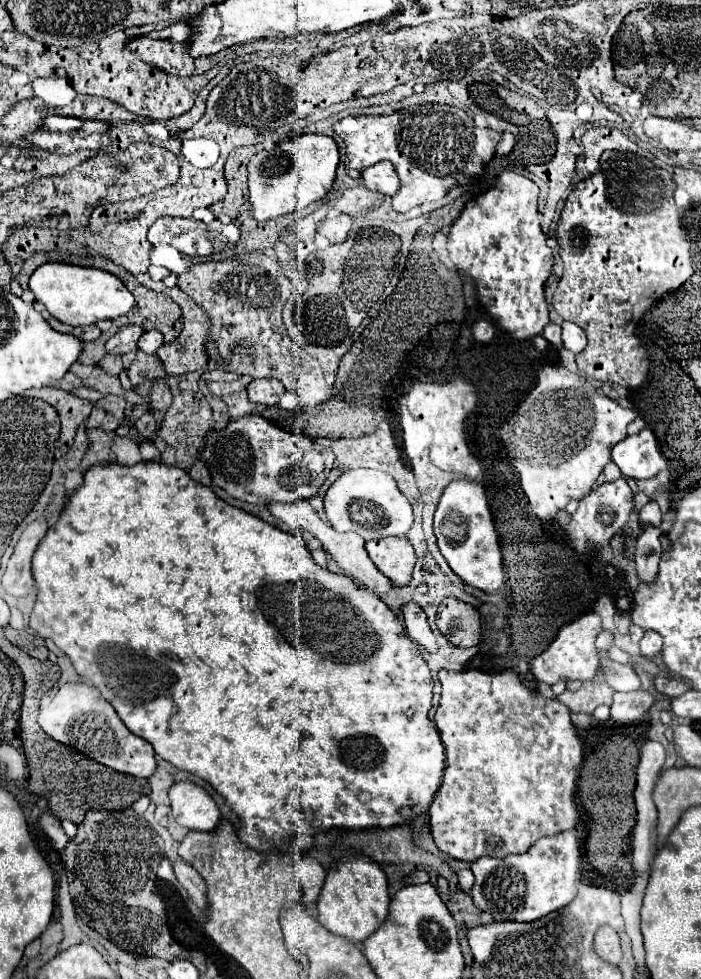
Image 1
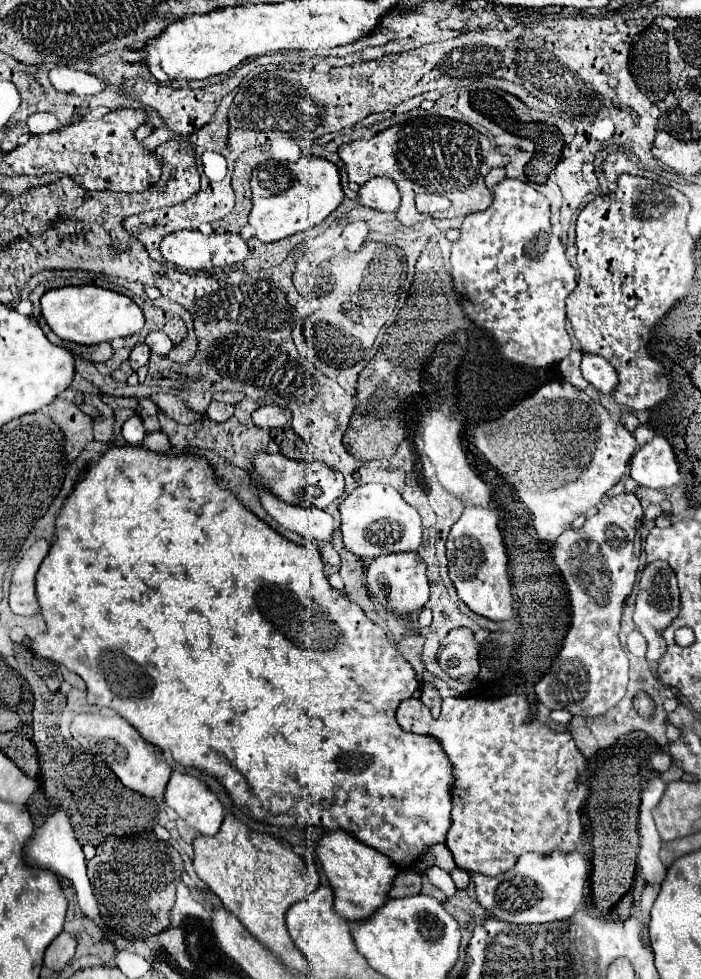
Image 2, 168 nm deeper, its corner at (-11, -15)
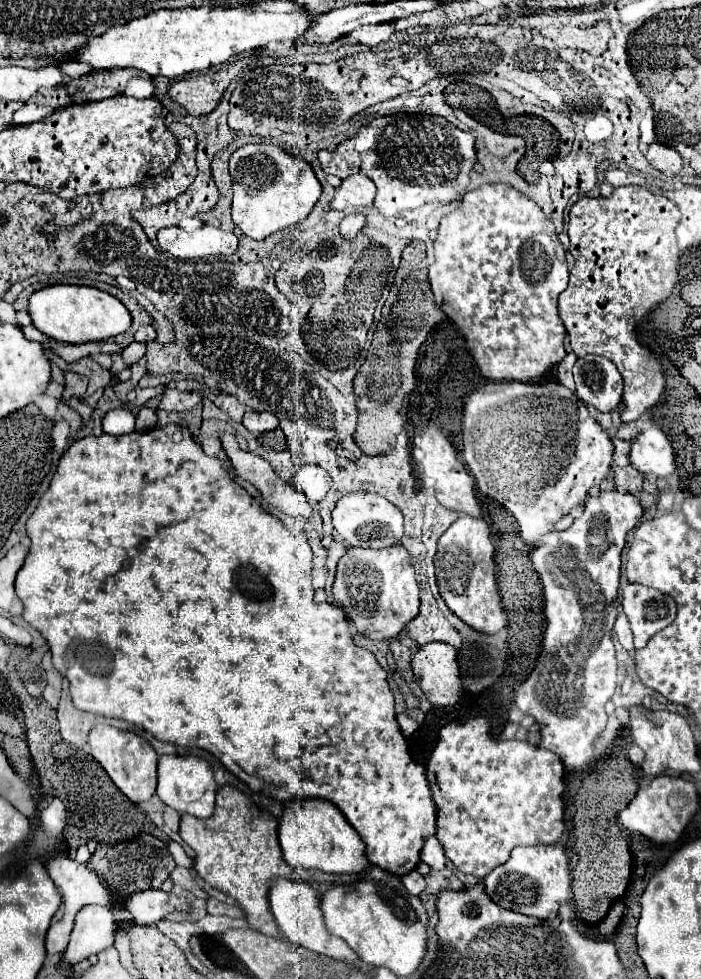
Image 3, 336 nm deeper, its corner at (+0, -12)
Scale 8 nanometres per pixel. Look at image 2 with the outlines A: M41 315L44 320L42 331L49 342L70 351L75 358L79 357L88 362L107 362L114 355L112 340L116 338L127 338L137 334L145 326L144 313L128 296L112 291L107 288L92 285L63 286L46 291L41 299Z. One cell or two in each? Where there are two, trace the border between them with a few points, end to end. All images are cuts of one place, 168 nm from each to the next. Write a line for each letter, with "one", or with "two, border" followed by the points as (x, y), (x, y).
A: two, border (48, 325), (56, 336), (68, 341), (84, 345), (101, 341), (110, 343)

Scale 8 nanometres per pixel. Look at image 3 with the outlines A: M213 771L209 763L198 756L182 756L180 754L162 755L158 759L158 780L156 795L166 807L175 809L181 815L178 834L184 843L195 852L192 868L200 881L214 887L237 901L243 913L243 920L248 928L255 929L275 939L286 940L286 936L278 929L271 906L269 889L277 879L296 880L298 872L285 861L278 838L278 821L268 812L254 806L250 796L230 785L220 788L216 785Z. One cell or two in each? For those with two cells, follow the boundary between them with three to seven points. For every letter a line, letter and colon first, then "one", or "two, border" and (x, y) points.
A: two, border (218, 787), (209, 818), (196, 818), (190, 814), (181, 816)

